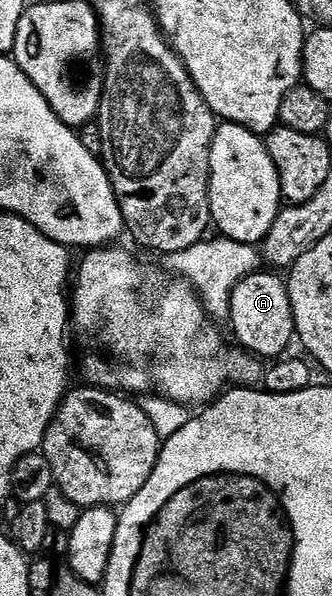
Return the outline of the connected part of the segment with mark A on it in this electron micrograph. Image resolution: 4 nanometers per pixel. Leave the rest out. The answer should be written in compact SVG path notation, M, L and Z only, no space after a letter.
M255 273L242 279L230 294L228 320L234 326L234 335L239 344L255 357L274 361L285 356L290 342L296 339L293 307L290 304L289 289L282 279L274 275Z

